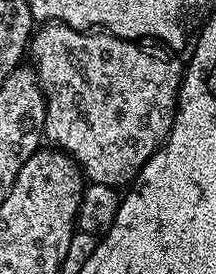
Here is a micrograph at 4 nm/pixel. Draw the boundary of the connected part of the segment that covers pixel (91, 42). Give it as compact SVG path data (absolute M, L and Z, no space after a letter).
M48 21L38 28L32 34L29 44L30 58L35 58L33 63L34 70L39 77L39 86L43 88L43 97L47 102L47 112L45 113L45 125L43 134L46 142L52 148L58 149L62 154L74 159L80 171L92 183L109 185L119 189L124 185L130 184L138 175L140 169L149 161L149 157L162 147L163 142L167 140L167 135L171 131L171 126L175 120L175 109L179 101L179 85L181 82L181 67L175 63L170 63L167 59L158 59L155 55L150 55L147 51L142 51L138 42L129 39L118 39L102 29L88 29L78 31L76 27L70 27L58 21Z

